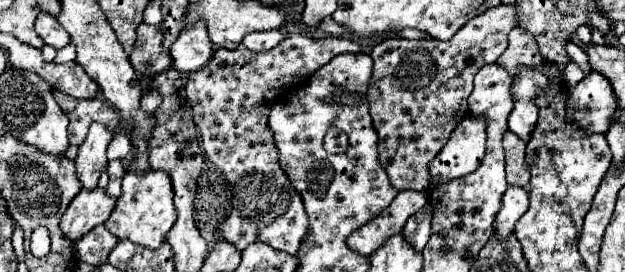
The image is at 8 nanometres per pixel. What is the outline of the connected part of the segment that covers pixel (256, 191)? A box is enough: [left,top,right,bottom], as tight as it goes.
[186,34,338,254]

